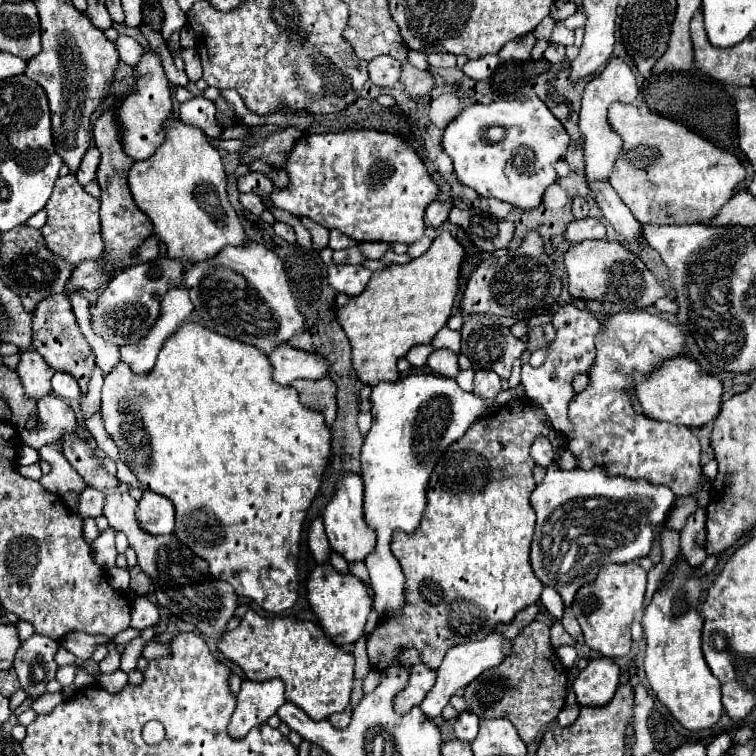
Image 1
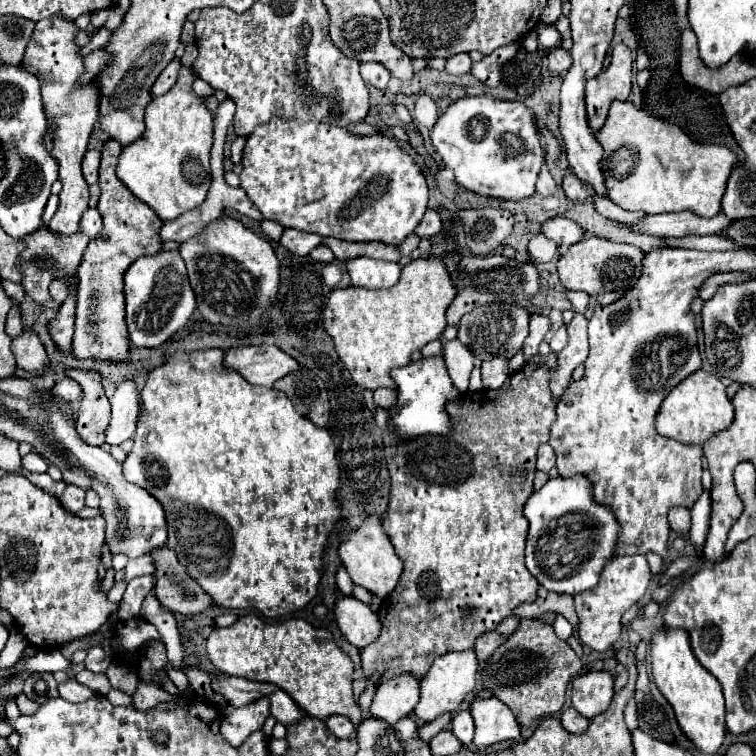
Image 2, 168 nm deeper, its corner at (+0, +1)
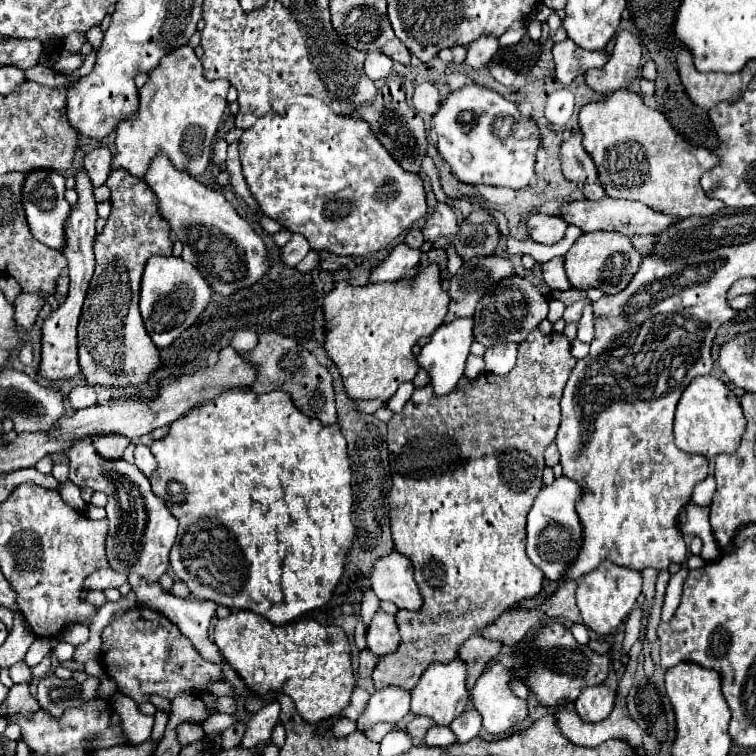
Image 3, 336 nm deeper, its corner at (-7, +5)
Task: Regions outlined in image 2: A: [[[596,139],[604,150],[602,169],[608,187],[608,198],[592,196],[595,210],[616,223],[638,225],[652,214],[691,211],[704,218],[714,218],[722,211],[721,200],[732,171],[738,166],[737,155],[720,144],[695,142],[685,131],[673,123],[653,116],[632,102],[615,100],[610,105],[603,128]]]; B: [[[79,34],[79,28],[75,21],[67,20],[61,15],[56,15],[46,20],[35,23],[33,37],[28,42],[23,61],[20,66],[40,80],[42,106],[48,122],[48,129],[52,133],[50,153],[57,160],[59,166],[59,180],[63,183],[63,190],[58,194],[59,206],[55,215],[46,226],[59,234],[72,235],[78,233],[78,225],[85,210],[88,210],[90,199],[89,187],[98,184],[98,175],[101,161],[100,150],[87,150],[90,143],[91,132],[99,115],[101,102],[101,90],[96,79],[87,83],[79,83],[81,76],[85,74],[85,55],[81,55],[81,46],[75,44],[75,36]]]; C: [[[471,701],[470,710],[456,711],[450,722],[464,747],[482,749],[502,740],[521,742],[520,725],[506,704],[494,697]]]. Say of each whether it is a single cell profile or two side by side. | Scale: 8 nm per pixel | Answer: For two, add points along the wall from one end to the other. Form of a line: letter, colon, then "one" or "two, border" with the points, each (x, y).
A: two, border (607, 198), (610, 198), (625, 209), (644, 211), (647, 215)
B: two, border (87, 150), (81, 160), (81, 172), (84, 180), (90, 186)
C: two, border (470, 710), (474, 723), (472, 745)

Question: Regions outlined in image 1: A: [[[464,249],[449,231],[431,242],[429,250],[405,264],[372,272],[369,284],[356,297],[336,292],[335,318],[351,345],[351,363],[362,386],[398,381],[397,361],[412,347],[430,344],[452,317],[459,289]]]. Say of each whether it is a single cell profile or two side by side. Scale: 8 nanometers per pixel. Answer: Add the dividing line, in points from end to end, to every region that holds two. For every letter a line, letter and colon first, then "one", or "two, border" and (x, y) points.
A: one

